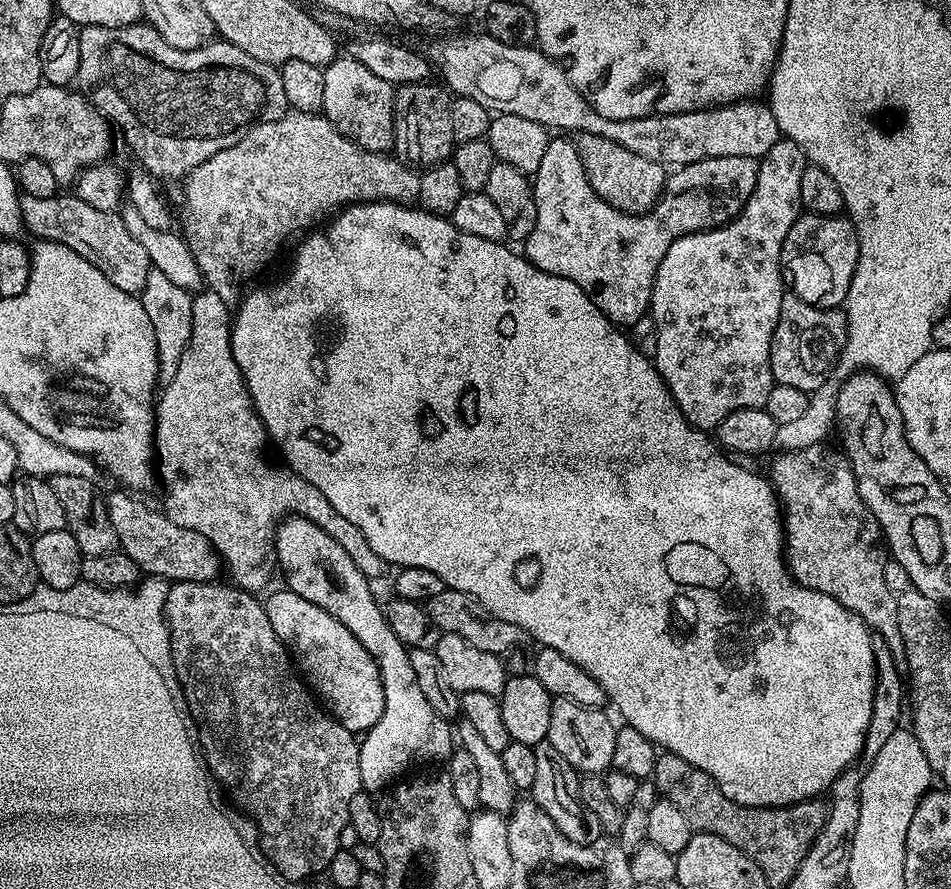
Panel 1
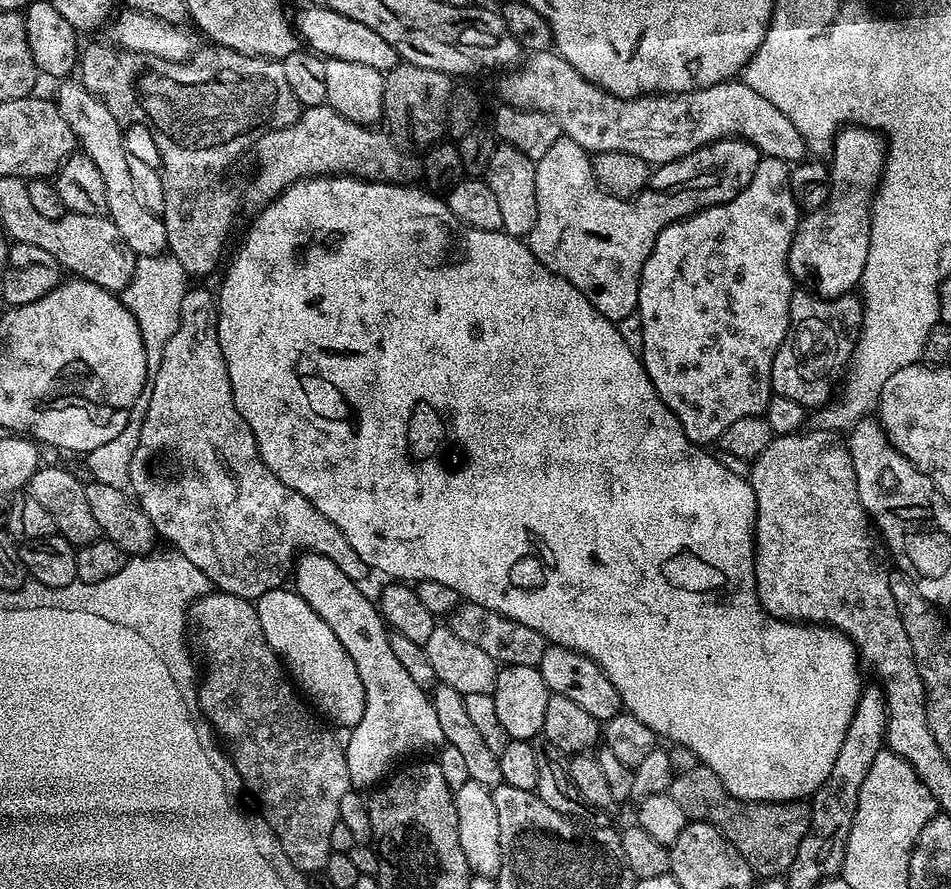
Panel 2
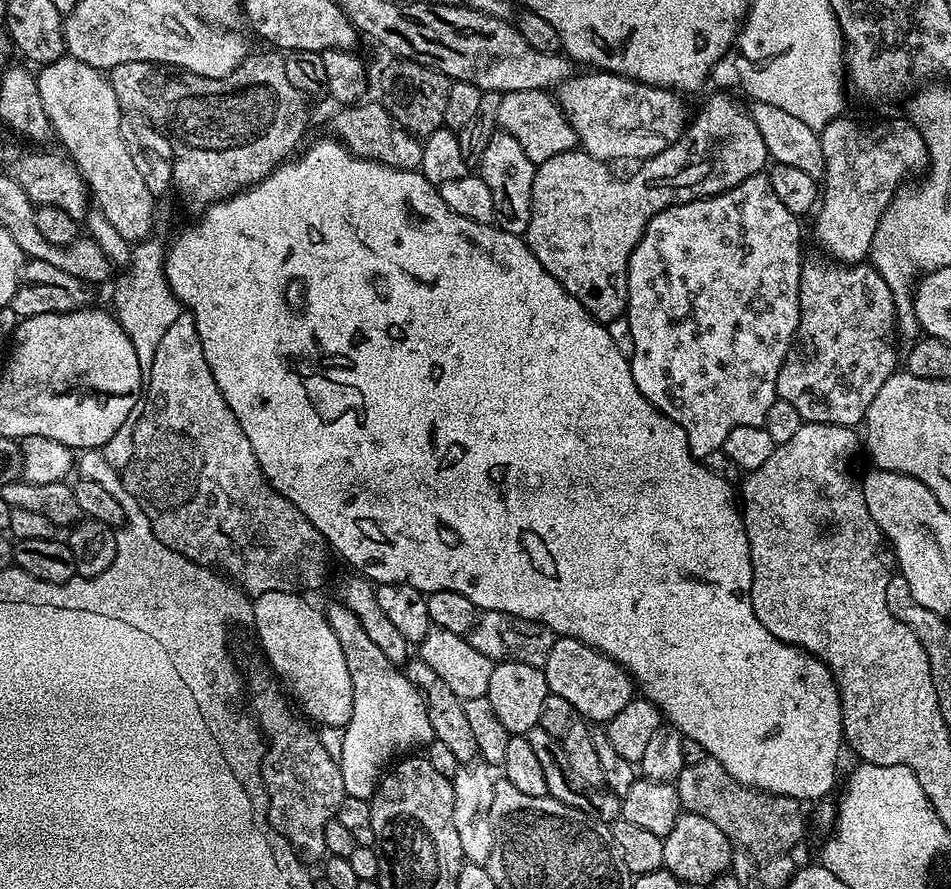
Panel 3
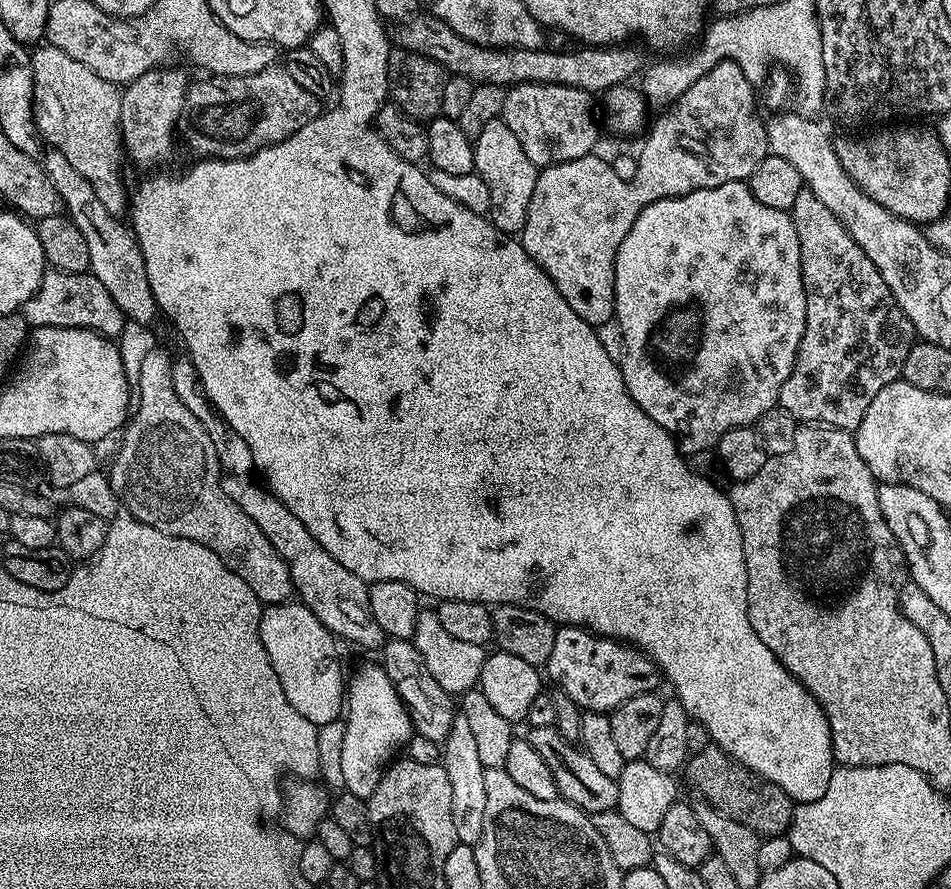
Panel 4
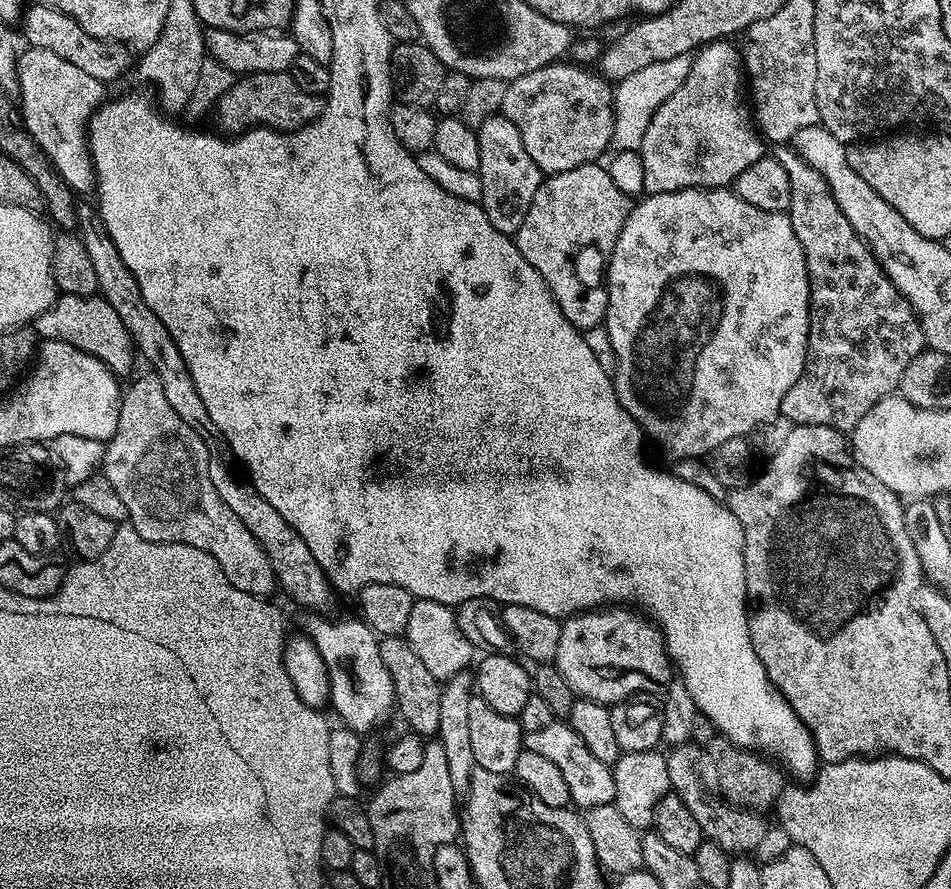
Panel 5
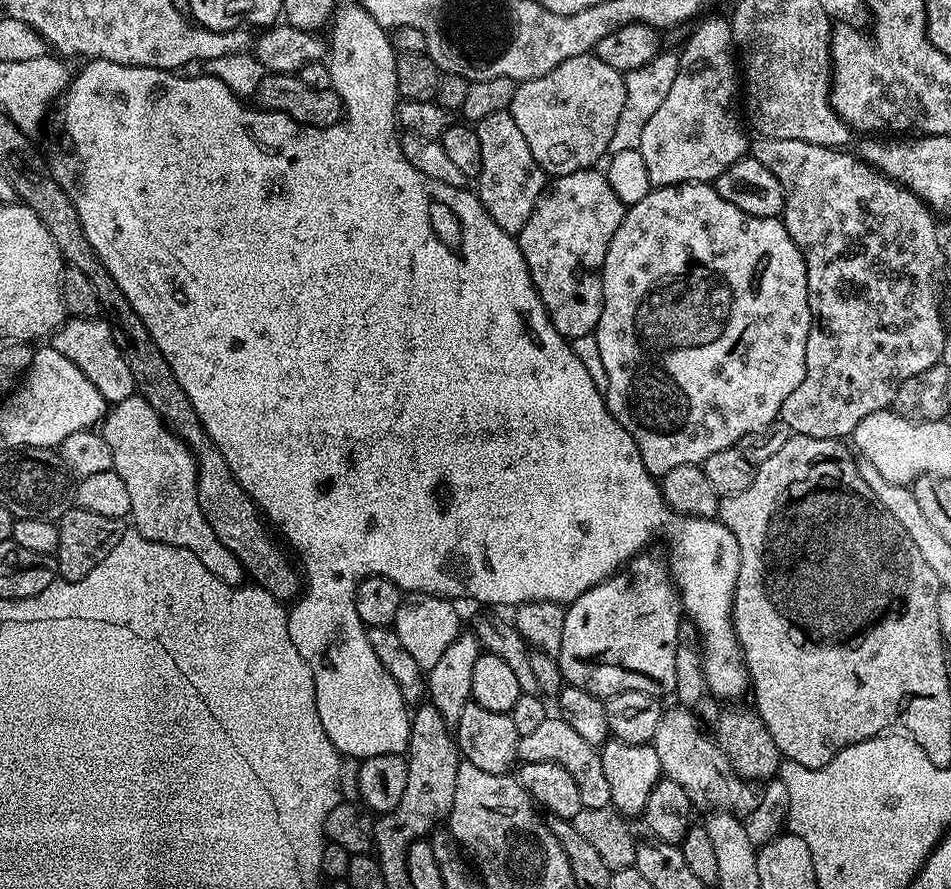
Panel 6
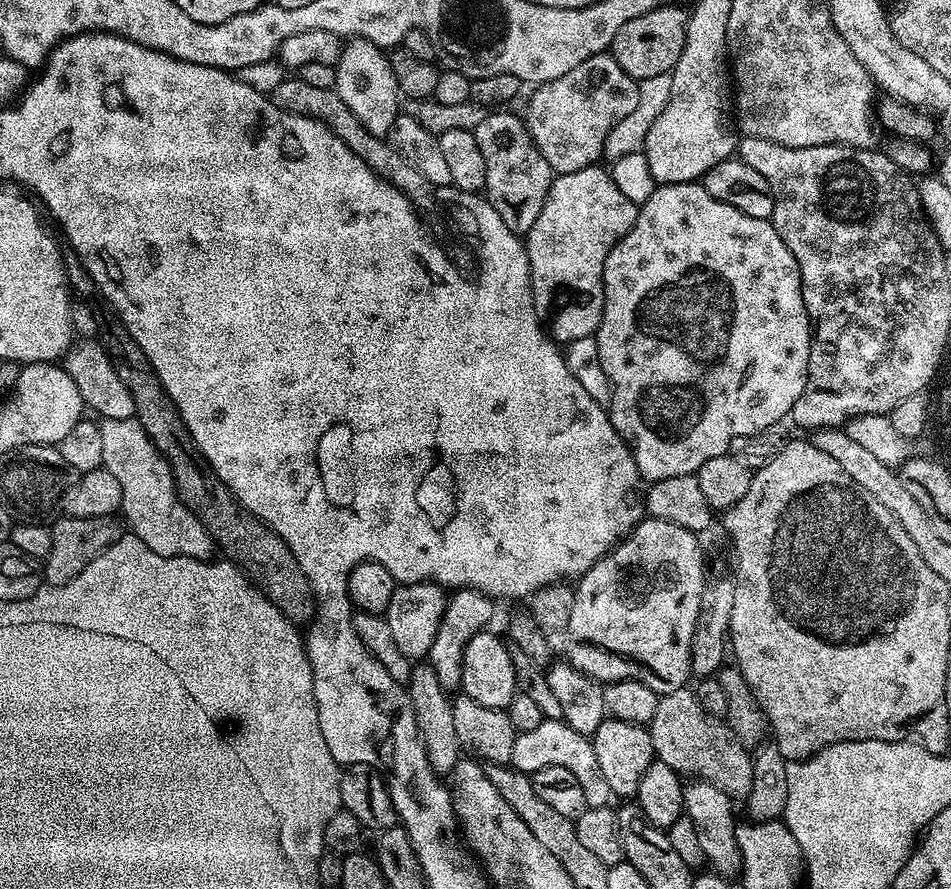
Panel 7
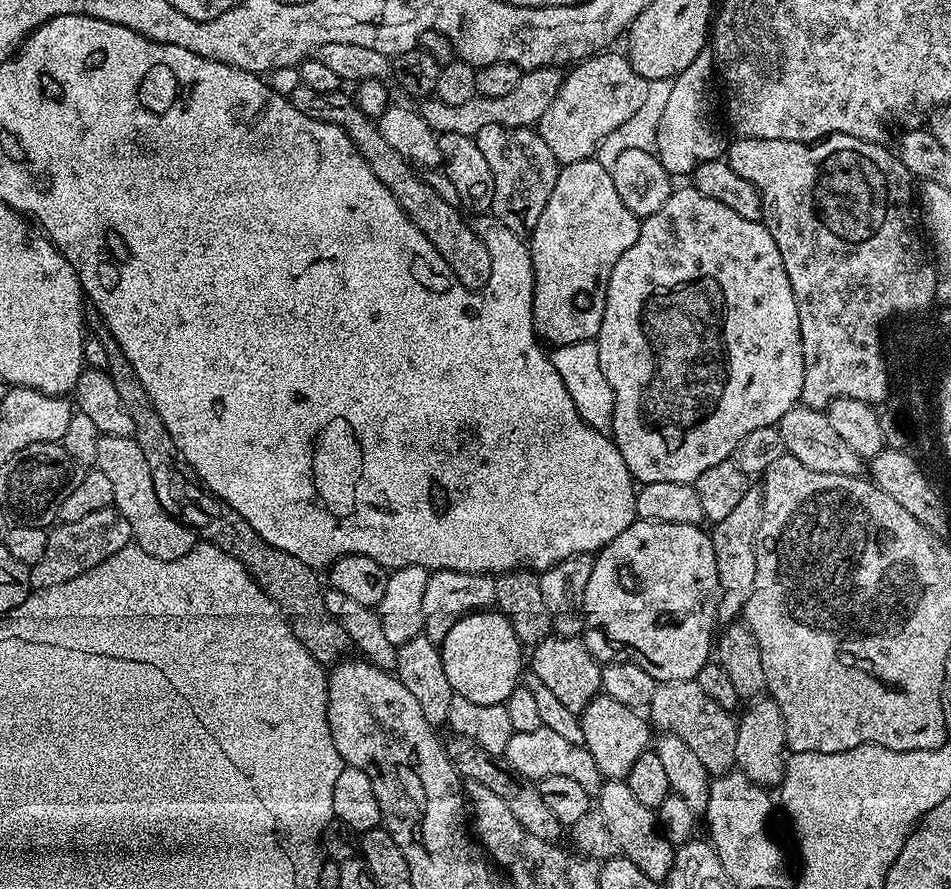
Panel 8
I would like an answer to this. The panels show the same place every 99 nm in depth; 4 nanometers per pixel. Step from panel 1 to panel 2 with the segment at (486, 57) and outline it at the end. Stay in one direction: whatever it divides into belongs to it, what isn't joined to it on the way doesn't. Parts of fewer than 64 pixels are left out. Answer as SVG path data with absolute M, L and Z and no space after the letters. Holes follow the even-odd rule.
M555 51L533 52L519 67L501 76L504 77L500 80L500 96L504 99L501 101L505 105L514 108L533 108L535 112L554 118L561 133L578 142L578 146L582 146L590 154L625 152L642 158L650 166L659 166L681 160L686 154L701 148L703 144L739 138L748 140L759 150L761 156L789 162L803 161L806 156L804 139L802 134L798 134L794 122L790 122L790 118L786 118L786 114L778 110L778 106L773 106L767 98L762 98L762 94L750 90L750 86L746 86L740 78L733 78L727 84L706 86L693 92L635 96L623 100L594 86L594 82L582 78L582 74L578 74L578 70L574 70L574 66L570 66L570 62L563 60Z

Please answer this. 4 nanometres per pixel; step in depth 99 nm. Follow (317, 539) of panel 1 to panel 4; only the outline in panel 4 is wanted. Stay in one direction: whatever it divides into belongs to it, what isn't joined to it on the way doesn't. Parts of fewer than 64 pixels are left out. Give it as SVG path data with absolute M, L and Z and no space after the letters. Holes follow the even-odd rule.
M379 663L364 664L353 676L351 673L346 684L346 720L347 716L348 725L340 740L340 776L346 791L367 800L384 776L386 765L397 755L395 752L412 739L412 719L402 698L398 698L398 690L394 690L394 682Z

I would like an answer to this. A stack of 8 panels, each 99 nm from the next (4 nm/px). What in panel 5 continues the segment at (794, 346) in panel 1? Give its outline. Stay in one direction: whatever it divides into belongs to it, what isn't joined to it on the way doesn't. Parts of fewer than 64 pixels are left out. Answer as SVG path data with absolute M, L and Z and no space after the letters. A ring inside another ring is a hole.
M791 146L777 147L774 155L790 177L790 206L787 214L794 226L794 234L798 234L798 242L802 242L802 254L806 258L806 266L808 267L808 353L804 359L804 369L798 382L794 382L794 386L790 386L790 394L786 394L786 398L782 398L780 415L786 417L793 426L797 424L830 426L834 430L850 434L856 429L858 422L862 422L862 418L866 418L866 414L870 414L870 410L875 404L882 402L882 398L893 395L899 389L902 370L906 370L906 366L910 366L910 362L918 353L925 351L924 331L920 325L920 319L916 317L916 312L910 306L908 299L896 289L894 282L890 282L890 278L882 270L880 263L874 259L871 250L868 249L862 237L856 233L854 226L850 226L850 222L846 222L846 214L842 214L842 210L838 210L838 202L834 202L834 194L830 194L830 186L826 182L826 178L822 178L822 174L818 174L818 170L814 170L814 166L806 163L796 153L796 149Z

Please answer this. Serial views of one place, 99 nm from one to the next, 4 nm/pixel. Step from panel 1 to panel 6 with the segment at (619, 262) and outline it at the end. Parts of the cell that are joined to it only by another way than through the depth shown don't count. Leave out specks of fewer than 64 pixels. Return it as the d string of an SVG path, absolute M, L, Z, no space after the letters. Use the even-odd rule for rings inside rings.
M712 16L704 20L692 32L692 37L684 44L684 52L679 53L680 69L674 78L674 86L666 94L662 106L646 122L646 130L642 130L642 142L639 150L642 158L646 158L646 170L650 174L650 182L658 188L671 184L707 184L714 182L726 166L734 166L749 151L749 137L744 137L732 107L738 100L738 64L734 59L732 43L732 25L727 19ZM584 168L581 172L555 177L540 195L539 202L530 214L530 222L522 226L518 237L518 255L526 258L530 278L546 306L550 322L554 322L554 330L558 330L558 334L569 341L595 333L604 305L600 274L604 270L610 238L614 238L614 230L618 230L625 211L626 205L618 198L618 194L614 194L614 190L610 190L607 175L600 170Z

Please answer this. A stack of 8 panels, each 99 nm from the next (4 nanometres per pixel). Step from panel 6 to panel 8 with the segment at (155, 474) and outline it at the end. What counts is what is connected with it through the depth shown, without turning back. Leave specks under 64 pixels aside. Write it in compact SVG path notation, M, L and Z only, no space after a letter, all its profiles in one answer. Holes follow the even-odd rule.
M100 435L95 467L102 474L106 474L106 478L110 478L110 482L114 486L112 503L120 511L122 518L126 518L126 522L130 522L135 547L146 550L146 554L154 554L154 558L162 558L163 560L182 558L186 554L190 554L190 550L196 547L198 543L196 533L188 525L183 524L181 520L170 515L162 506L162 502L158 502L158 494L154 494L154 482L150 478L150 466L146 466L146 454L142 454L138 442L133 437Z

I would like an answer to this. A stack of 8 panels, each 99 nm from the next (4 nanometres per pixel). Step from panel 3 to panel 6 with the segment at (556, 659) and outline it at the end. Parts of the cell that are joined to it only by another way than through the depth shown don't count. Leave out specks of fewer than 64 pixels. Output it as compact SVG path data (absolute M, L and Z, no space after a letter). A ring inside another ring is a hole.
M641 554L636 556L627 565L626 570L621 570L617 572L616 575L611 576L609 580L604 580L598 586L586 590L586 594L582 594L565 607L564 621L562 622L562 650L558 657L560 661L560 673L564 675L565 685L573 684L601 698L607 698L614 694L622 694L623 692L641 692L642 694L650 694L657 698L664 698L667 692L668 695L675 693L674 665L676 664L678 655L678 642L680 641L680 626L682 623L680 593L676 591L669 565L665 563L665 561L663 564L656 556L648 555L649 554Z

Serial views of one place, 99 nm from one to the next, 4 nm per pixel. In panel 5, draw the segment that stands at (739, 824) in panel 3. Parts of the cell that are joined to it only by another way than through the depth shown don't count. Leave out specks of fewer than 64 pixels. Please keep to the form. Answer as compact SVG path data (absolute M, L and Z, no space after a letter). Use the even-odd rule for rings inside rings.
M719 734L706 745L706 751L714 772L716 768L715 787L723 799L737 808L755 810L761 814L767 813L767 808L768 811L775 809L776 801L786 786L786 776L779 763L753 749L740 748Z

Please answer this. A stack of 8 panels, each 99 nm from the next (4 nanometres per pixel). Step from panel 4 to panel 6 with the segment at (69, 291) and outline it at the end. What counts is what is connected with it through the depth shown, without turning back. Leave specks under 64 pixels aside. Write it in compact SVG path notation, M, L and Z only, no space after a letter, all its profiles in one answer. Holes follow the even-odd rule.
M73 316L65 319L50 337L50 347L58 350L58 354L63 354L65 358L70 358L70 362L74 362L74 366L78 366L78 370L82 370L82 374L86 374L90 382L94 382L98 394L102 394L102 398L109 405L122 402L136 392L134 374L126 358L118 350L116 337L107 320L94 316L90 318Z

